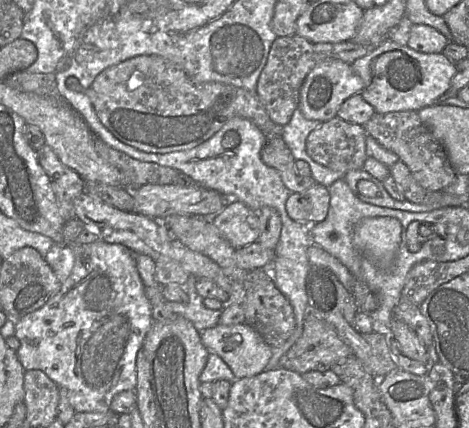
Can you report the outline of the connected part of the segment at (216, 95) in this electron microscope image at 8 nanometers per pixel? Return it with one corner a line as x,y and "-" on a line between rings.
139,55
106,68
96,76
87,95
100,122
120,142
147,153
190,150
211,138
233,117
250,120
266,136
280,135
282,128
270,119
256,91
220,82
195,82
183,69
157,55

